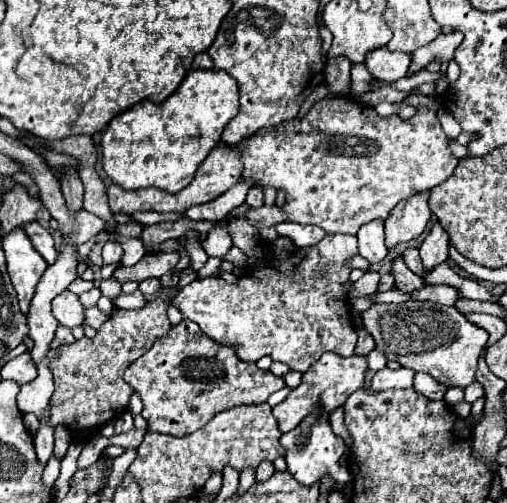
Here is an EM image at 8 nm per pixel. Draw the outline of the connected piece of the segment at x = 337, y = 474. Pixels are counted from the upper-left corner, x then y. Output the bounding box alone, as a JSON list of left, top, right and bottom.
[280,413,352,485]

